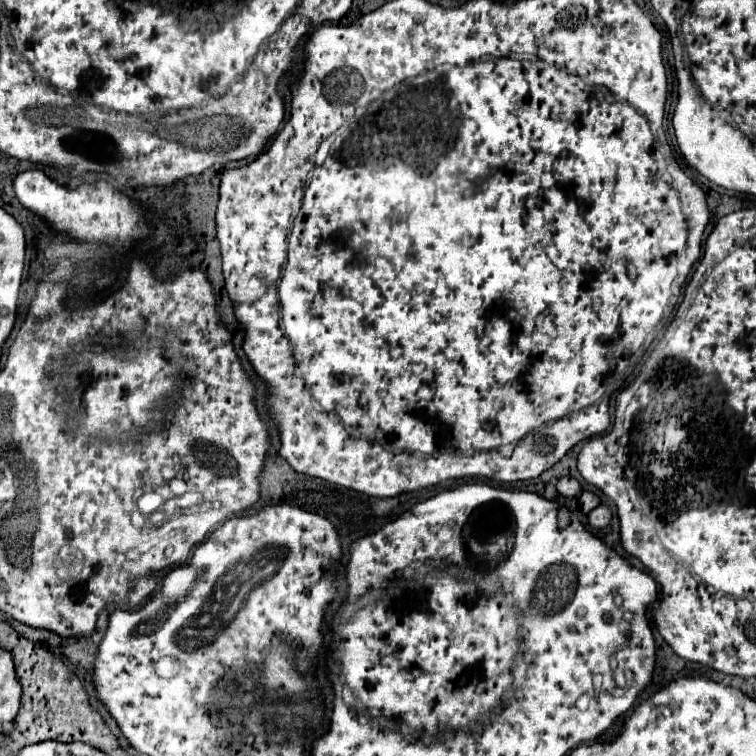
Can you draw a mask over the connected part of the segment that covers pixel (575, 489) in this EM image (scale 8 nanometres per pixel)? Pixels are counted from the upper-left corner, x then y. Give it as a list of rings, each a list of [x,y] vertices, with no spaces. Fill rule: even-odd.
[[[560,478],[558,484],[556,484],[556,488],[558,488],[558,492],[560,492],[562,496],[566,496],[566,498],[578,496],[578,494],[582,492],[578,480],[574,480],[574,478]]]

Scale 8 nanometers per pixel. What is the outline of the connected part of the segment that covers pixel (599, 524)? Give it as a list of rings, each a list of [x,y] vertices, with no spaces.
[[[598,506],[598,508],[594,508],[590,514],[588,514],[588,524],[590,524],[590,528],[596,528],[596,530],[600,530],[600,528],[604,528],[608,522],[610,522],[610,508],[608,506]]]

